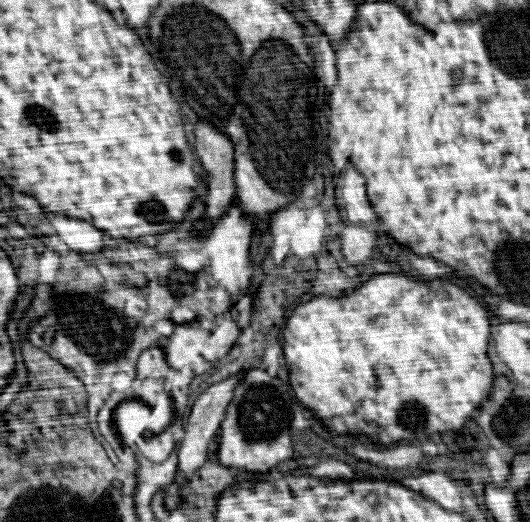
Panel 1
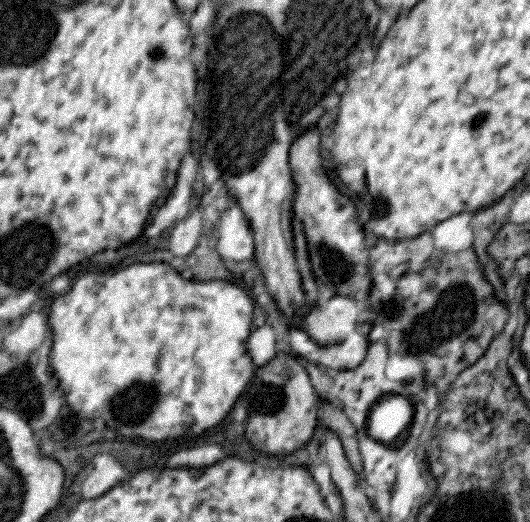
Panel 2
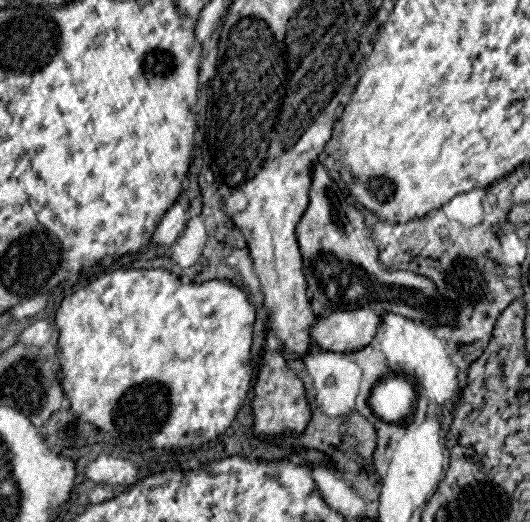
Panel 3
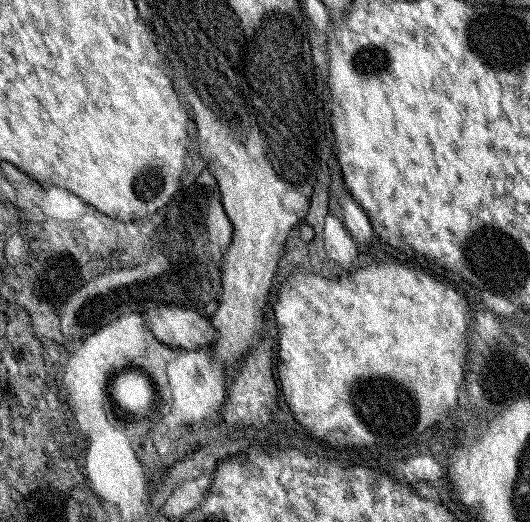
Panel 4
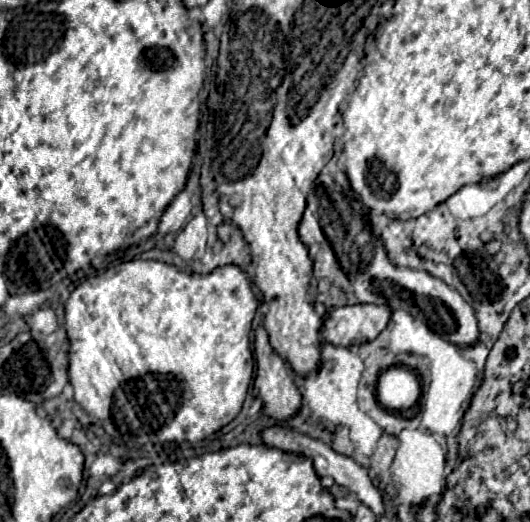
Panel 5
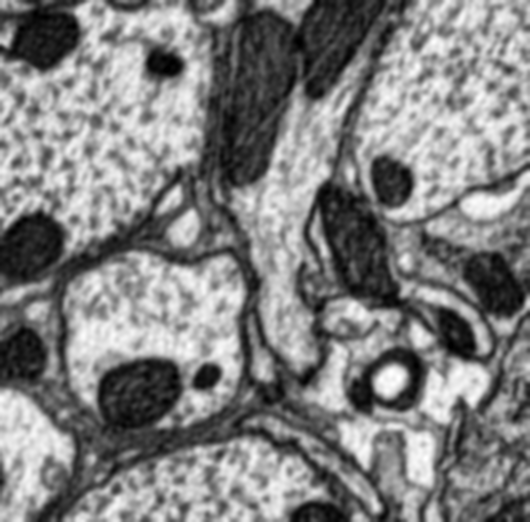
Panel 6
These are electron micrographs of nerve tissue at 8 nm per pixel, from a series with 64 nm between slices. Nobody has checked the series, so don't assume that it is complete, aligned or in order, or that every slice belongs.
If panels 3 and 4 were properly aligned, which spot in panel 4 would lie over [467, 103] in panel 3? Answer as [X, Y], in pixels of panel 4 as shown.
[62, 103]

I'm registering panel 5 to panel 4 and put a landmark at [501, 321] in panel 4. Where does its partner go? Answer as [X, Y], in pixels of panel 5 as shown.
[28, 321]

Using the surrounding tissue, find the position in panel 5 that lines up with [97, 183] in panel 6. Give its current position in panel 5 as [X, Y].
[105, 190]

